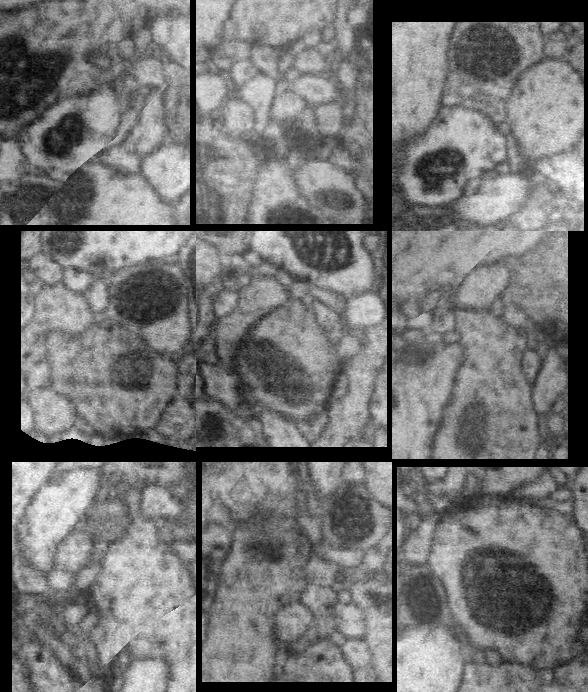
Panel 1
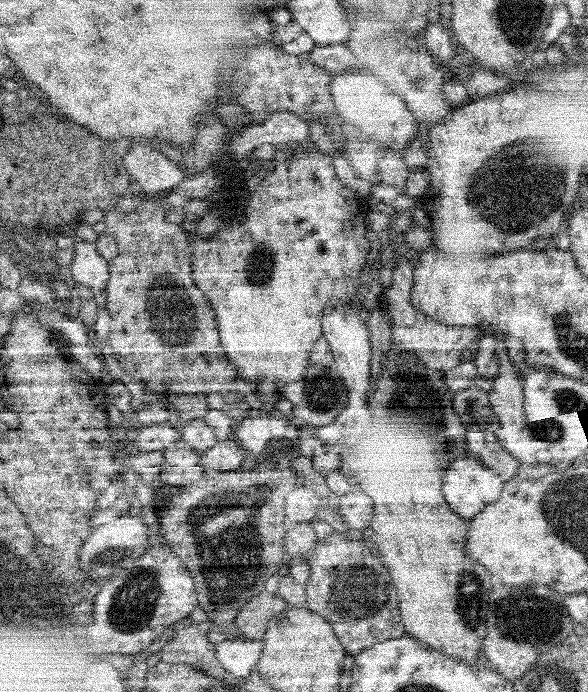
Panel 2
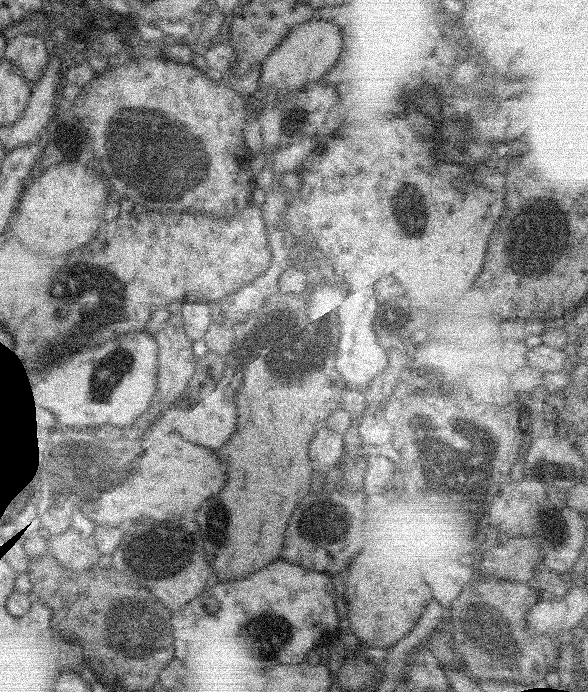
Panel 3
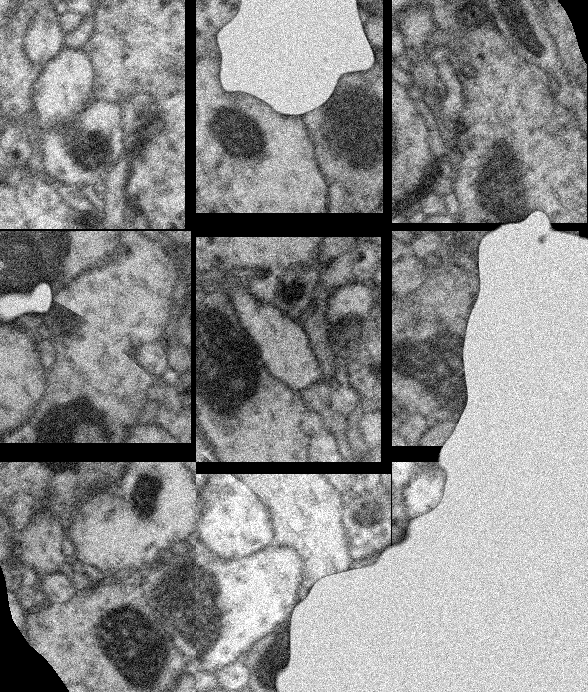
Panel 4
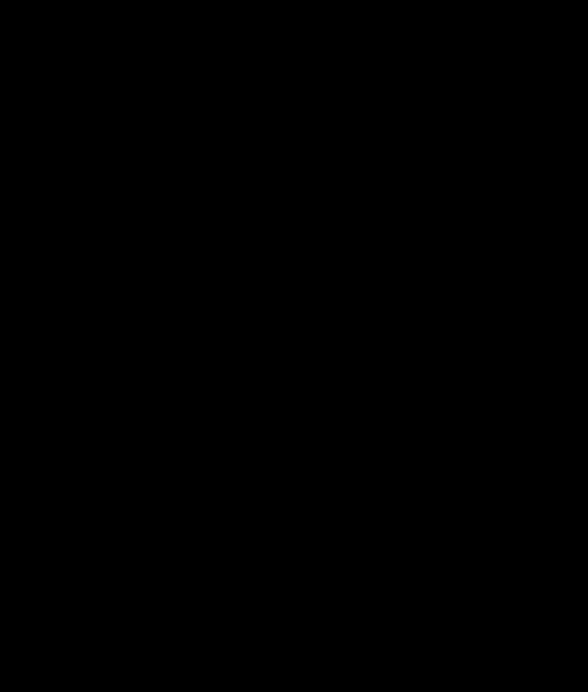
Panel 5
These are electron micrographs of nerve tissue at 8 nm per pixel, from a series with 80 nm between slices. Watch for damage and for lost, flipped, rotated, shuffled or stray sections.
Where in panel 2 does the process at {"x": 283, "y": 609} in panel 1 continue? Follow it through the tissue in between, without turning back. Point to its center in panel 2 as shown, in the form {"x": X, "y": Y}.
{"x": 357, "y": 508}

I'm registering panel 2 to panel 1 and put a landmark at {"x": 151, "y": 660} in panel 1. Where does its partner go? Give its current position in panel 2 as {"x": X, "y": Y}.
{"x": 327, "y": 295}

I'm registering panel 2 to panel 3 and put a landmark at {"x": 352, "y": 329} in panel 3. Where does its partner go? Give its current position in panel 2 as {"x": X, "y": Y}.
{"x": 360, "y": 397}

